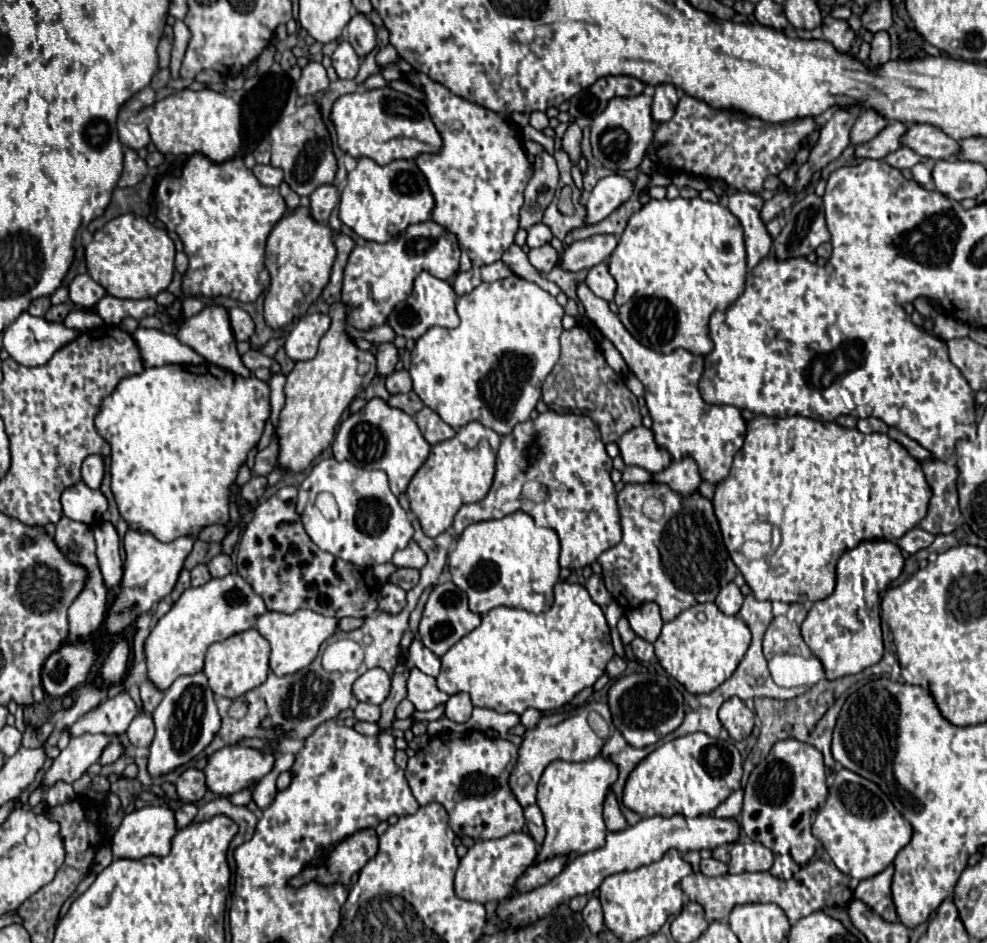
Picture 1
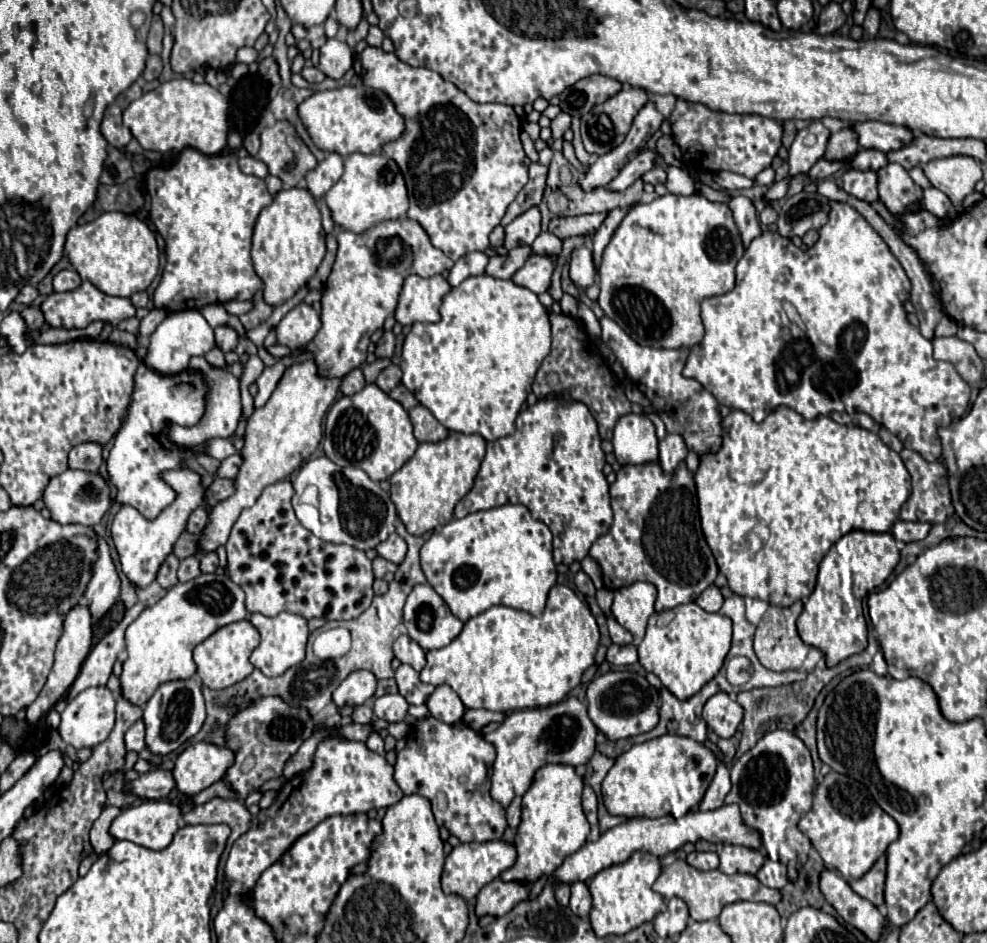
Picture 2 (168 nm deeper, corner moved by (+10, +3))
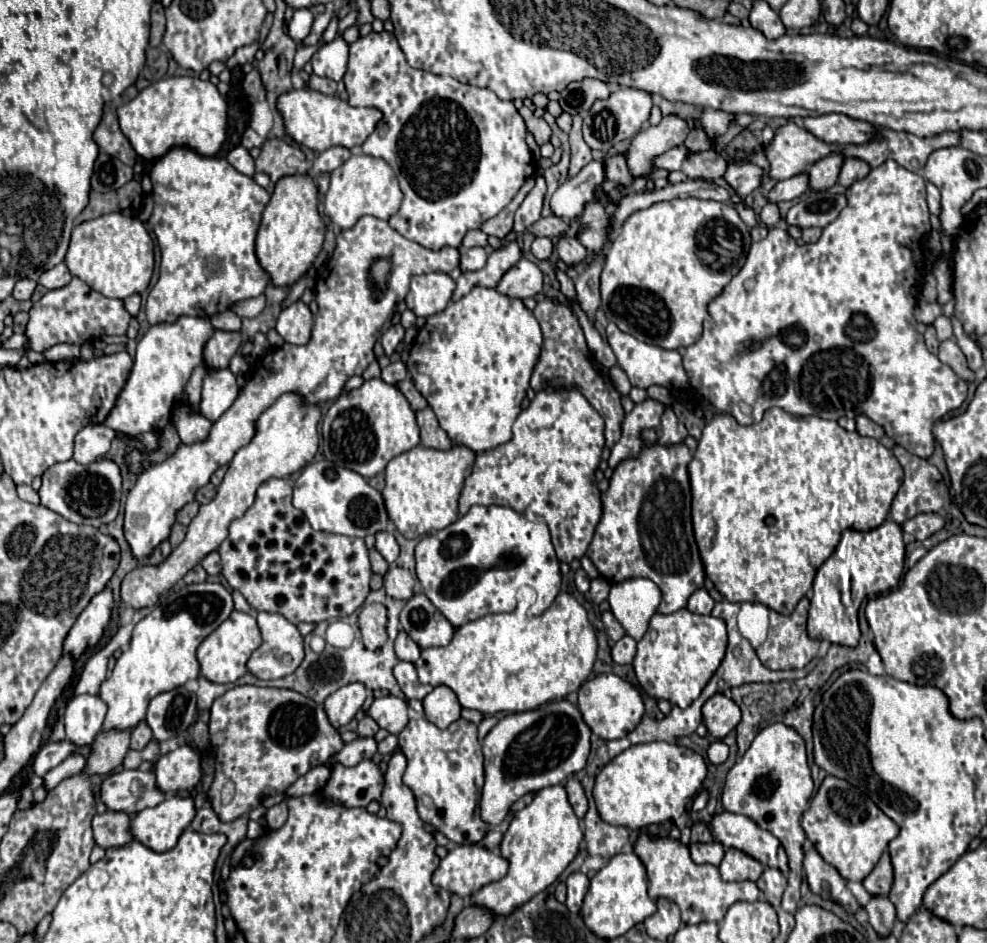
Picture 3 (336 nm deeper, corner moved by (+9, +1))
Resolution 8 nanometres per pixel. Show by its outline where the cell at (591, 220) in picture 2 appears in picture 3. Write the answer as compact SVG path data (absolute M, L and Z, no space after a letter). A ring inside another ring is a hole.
M555 215L541 217L537 223L529 227L529 233L533 233L535 237L549 237L549 239L557 239L559 235L565 235L567 231L569 231L569 223Z

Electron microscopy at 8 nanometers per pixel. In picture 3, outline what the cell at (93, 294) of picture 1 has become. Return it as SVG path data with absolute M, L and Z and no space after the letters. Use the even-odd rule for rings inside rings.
M59 263L59 265L55 265L53 269L45 271L45 273L41 275L39 283L41 283L43 287L47 287L47 289L61 289L63 285L69 285L71 279L73 279L73 275L69 273L67 265L65 265L65 263Z

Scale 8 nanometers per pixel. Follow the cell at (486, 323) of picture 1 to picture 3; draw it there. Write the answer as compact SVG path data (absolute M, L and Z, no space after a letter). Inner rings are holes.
M475 287L475 289L471 289L465 297L461 297L459 301L451 301L445 311L427 317L427 323L419 329L419 333L417 333L417 337L415 337L415 341L413 341L413 347L411 347L411 351L409 351L409 359L407 359L405 365L407 365L409 375L413 377L415 387L417 387L419 393L427 399L429 407L435 411L435 415L437 415L437 419L439 419L439 425L445 429L445 433L449 435L449 439L451 439L453 443L457 443L457 445L467 445L467 447L473 449L475 453L483 453L483 451L487 451L487 449L505 445L505 443L513 437L511 427L513 427L515 417L521 413L521 403L523 403L523 399L525 399L525 395L527 395L529 379L531 379L531 373L533 373L533 369L535 369L535 361L539 359L541 345L543 345L541 327L539 327L539 323L535 321L533 311L527 309L521 299L517 299L517 297L507 297L507 295L499 293L497 289Z

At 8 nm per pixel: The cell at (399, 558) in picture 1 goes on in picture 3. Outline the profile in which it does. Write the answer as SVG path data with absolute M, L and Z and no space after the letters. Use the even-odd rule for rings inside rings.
M377 533L375 549L387 559L387 563L393 563L399 557L399 545L397 545L393 533Z

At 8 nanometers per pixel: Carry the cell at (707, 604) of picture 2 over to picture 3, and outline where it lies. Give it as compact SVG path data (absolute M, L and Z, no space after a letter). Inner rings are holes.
M697 589L687 603L687 609L699 615L711 615L711 609L715 607L715 601L711 599L711 595L707 593L707 589Z

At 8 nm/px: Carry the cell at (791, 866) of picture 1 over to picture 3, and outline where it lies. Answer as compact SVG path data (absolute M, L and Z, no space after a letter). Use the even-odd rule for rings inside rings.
M765 867L763 875L759 877L757 881L761 893L765 895L765 901L771 903L773 907L779 907L781 903L781 895L787 887L787 879L785 875L779 871L779 869L773 869L773 867Z

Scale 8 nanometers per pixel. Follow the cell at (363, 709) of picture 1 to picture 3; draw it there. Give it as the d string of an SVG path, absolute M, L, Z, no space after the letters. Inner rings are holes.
M365 715L365 717L359 721L357 731L359 731L359 735L363 735L363 737L373 737L373 735L379 731L379 725L377 725L369 715Z

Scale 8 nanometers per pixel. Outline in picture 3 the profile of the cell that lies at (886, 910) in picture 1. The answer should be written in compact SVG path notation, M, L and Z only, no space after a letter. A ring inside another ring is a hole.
M885 851L875 869L863 879L863 885L871 897L887 897L891 883L893 883L893 867L889 861L889 853Z

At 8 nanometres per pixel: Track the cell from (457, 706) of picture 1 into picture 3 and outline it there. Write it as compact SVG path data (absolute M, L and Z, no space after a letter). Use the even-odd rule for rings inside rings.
M445 685L435 687L425 699L423 699L425 717L435 723L439 729L449 727L453 721L461 717L461 705L451 689Z

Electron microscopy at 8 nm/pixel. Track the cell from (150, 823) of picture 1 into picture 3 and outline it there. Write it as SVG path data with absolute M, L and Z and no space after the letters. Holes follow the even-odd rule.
M167 797L163 803L139 811L129 825L129 831L151 851L163 853L177 845L179 835L193 817L195 805L191 797Z

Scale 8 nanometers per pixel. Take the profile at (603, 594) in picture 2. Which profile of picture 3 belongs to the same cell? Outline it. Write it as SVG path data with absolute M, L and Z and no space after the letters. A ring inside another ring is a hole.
M603 577L593 579L593 581L591 581L591 589L589 589L589 597L591 597L591 601L593 601L593 603L601 603L601 601L605 601L607 595L609 595L609 589L611 589L611 585L609 585Z

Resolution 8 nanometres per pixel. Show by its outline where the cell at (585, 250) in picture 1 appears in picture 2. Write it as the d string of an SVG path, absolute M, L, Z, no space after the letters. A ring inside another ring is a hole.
M532 255L526 259L526 263L518 269L518 273L512 275L512 281L520 287L530 289L532 293L544 293L550 285L550 277L556 265L556 257L540 257Z

